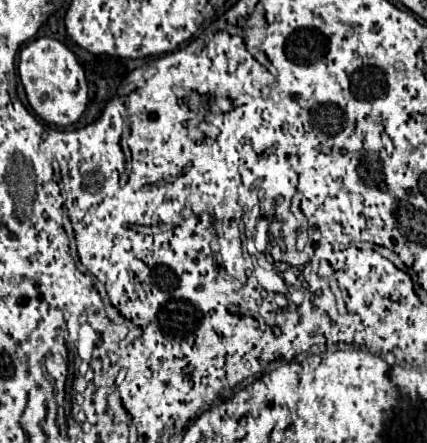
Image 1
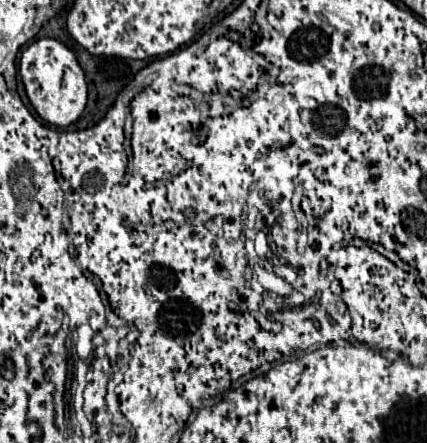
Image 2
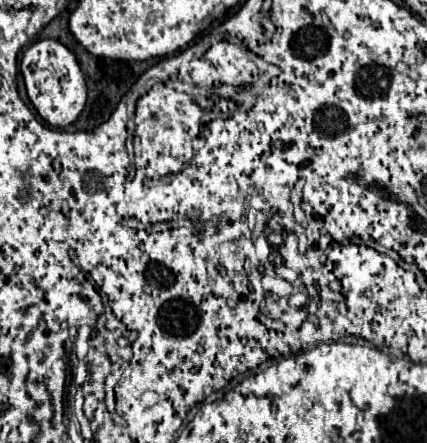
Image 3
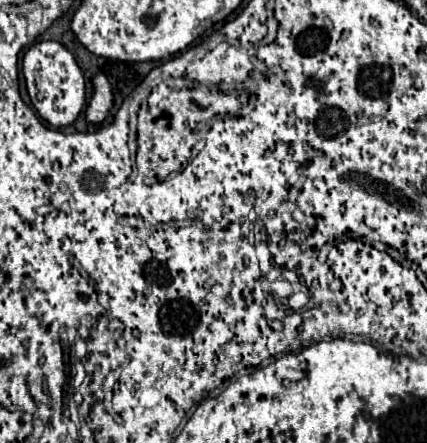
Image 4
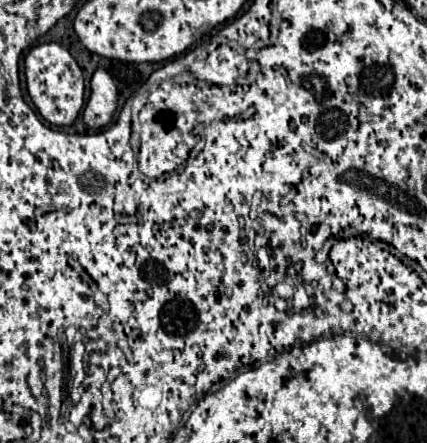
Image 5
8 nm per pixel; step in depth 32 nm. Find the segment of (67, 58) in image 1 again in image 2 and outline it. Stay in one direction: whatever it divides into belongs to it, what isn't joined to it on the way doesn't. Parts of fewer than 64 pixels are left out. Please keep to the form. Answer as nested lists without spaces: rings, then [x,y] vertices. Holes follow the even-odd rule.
[[[40,38],[24,48],[20,56],[20,76],[36,114],[52,126],[74,124],[86,108],[88,88],[84,70],[72,50],[54,38]]]

